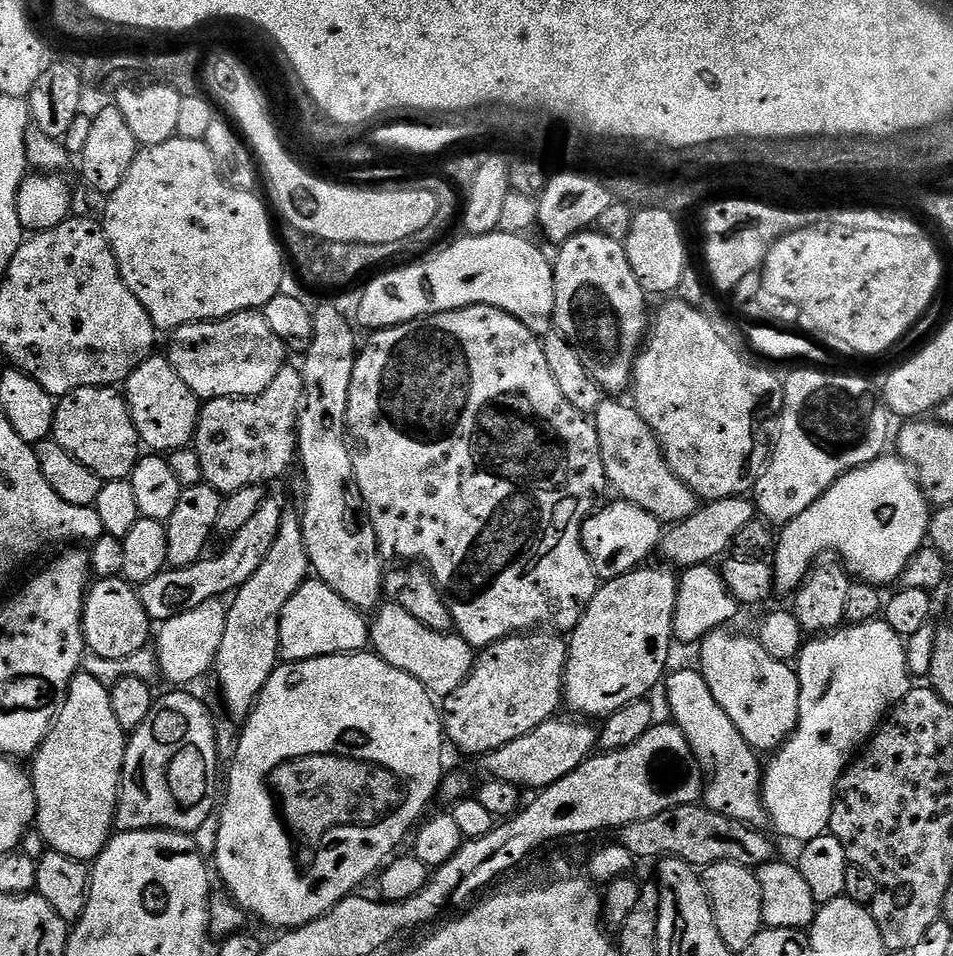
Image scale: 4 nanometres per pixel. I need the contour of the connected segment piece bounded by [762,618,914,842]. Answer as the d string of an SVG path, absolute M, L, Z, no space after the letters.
M883 618L875 620L867 620L864 624L848 624L836 629L835 632L829 632L821 635L819 638L812 638L805 643L800 649L800 655L795 661L796 677L800 683L800 697L798 698L798 714L800 720L796 724L796 729L792 731L792 739L787 740L782 747L777 748L771 753L769 762L762 772L762 791L764 794L764 809L768 811L768 819L771 827L777 828L782 835L788 840L800 840L799 842L807 842L825 835L829 831L828 823L830 822L830 810L834 802L834 794L836 793L836 781L848 769L848 765L852 763L858 750L863 749L868 741L876 734L876 729L884 723L891 708L896 705L902 698L906 698L906 694L914 686L914 678L908 673L906 666L906 650L904 645L905 637L897 634L894 630L890 630L890 626Z

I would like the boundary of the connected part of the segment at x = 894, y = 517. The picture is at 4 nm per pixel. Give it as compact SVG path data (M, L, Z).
M899 455L879 456L874 462L850 470L845 476L838 478L838 482L834 482L834 486L830 486L830 490L826 490L826 494L822 494L822 498L818 498L814 506L810 506L810 510L802 510L798 518L779 529L776 550L770 560L776 579L775 591L795 593L808 575L808 569L823 557L820 556L823 552L833 552L836 555L833 557L838 558L848 575L857 581L877 586L892 583L895 585L906 570L910 558L919 548L925 547L929 519L930 505L920 489L915 471L909 468L908 463L901 460Z

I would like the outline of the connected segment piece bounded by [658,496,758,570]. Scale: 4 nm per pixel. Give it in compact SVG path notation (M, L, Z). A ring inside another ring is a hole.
M731 496L725 500L710 500L697 507L696 513L690 518L673 524L663 533L659 555L664 555L669 565L683 570L699 564L712 564L725 555L724 551L732 548L734 538L746 522L757 519L756 505L744 496ZM677 564L677 565L676 565Z

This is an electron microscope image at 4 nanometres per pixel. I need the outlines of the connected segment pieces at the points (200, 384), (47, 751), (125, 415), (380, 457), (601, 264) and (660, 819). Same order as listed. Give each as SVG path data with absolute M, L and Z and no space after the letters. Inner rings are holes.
M259 311L239 312L224 320L203 320L187 324L171 333L166 358L178 370L178 378L190 386L195 396L207 402L234 396L256 396L286 366L284 343L270 330Z
M84 671L77 672L68 687L64 703L60 705L56 721L42 746L30 760L30 775L34 794L38 798L35 827L42 834L45 845L53 852L61 852L75 860L95 861L104 853L104 847L114 835L116 803L120 797L120 780L124 776L126 733L114 718L110 706L110 689L98 678Z
M79 388L70 394L59 397L56 400L56 413L54 414L54 426L52 427L51 439L66 450L82 466L94 470L102 481L127 480L132 475L134 466L139 462L142 455L140 435L132 421L132 415L128 409L128 401L124 398L123 391L111 388Z
M475 304L469 308L459 308L453 312L439 312L433 316L423 316L421 320L411 320L410 322L399 324L393 328L381 328L373 331L369 336L372 337L370 337L365 344L363 341L362 347L359 349L356 365L354 366L354 374L350 382L350 398L348 399L348 439L352 449L352 461L354 462L354 474L358 482L358 490L364 499L364 505L368 508L368 516L372 519L374 534L378 538L380 555L385 558L397 556L397 558L400 559L397 561L400 562L419 562L431 572L433 580L436 581L440 589L450 594L450 596L452 592L453 597L451 596L448 612L452 616L455 631L474 650L489 648L494 642L505 640L508 636L515 636L521 632L536 630L541 626L548 630L555 630L560 634L571 634L578 626L578 622L582 618L584 611L590 606L590 602L594 598L598 587L598 577L594 566L590 562L590 558L586 554L582 542L578 539L580 526L587 516L591 516L592 513L596 511L601 501L605 499L603 496L606 495L607 492L610 492L610 485L608 475L604 469L604 463L602 462L600 447L598 446L596 425L585 413L574 410L574 406L570 406L570 402L566 402L566 398L562 395L561 388L558 387L558 382L554 382L554 374L550 374L550 365L546 362L546 354L544 353L541 337L537 335L537 333L531 332L526 326L522 326L522 322L518 322L518 318L514 318L502 310L491 308L485 304Z
M598 230L580 232L571 236L566 243L559 245L559 252L554 259L554 321L555 331L560 332L578 350L582 358L582 366L590 370L594 382L603 388L605 393L620 394L632 383L632 367L640 355L640 349L650 328L650 308L644 288L634 278L634 270L630 270L630 258L626 258L623 243Z
M697 802L654 814L654 818L646 818L642 822L630 822L619 829L618 843L626 846L626 850L630 850L630 854L640 862L644 862L647 856L677 856L693 866L737 864L755 870L778 856L771 838L764 835L768 834L734 818L711 812L703 803Z

